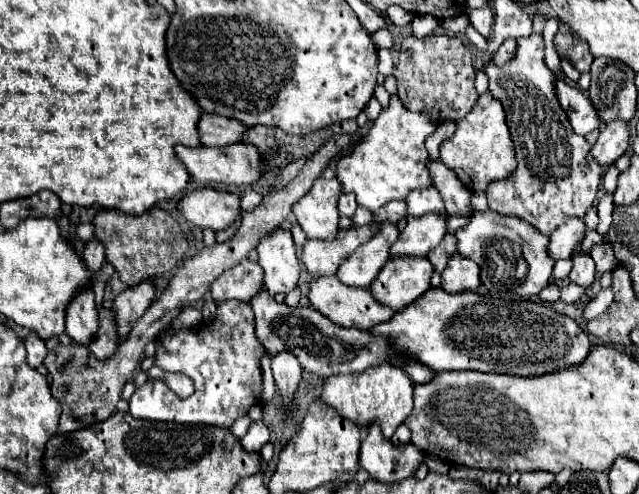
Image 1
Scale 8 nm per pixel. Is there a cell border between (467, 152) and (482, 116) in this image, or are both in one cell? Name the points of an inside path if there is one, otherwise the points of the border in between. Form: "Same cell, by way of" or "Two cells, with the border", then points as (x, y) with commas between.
Same cell, by way of (477, 134)

